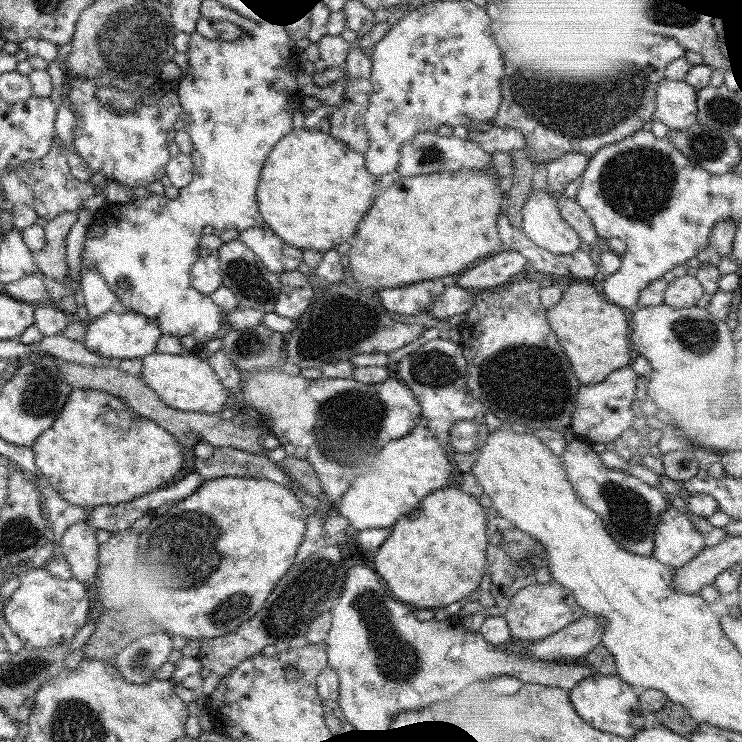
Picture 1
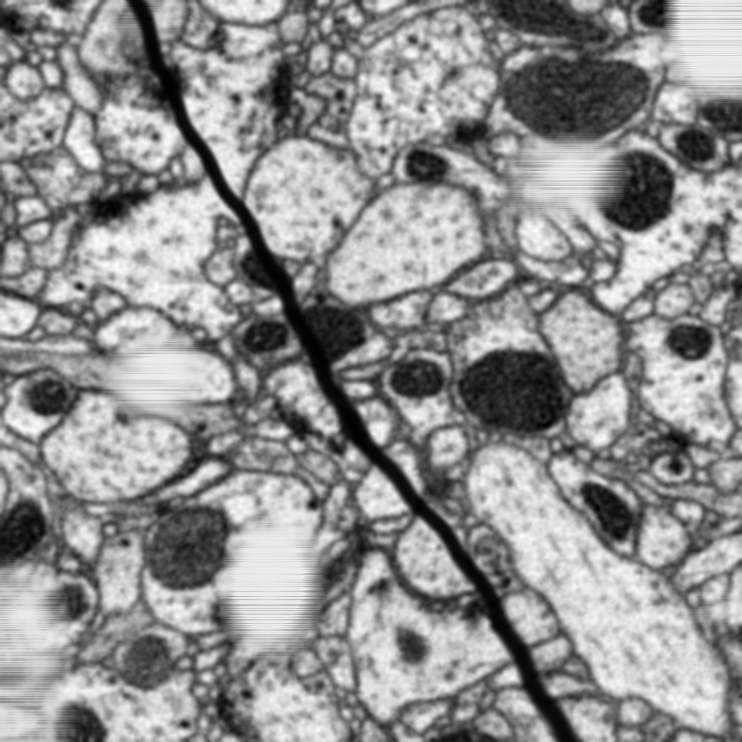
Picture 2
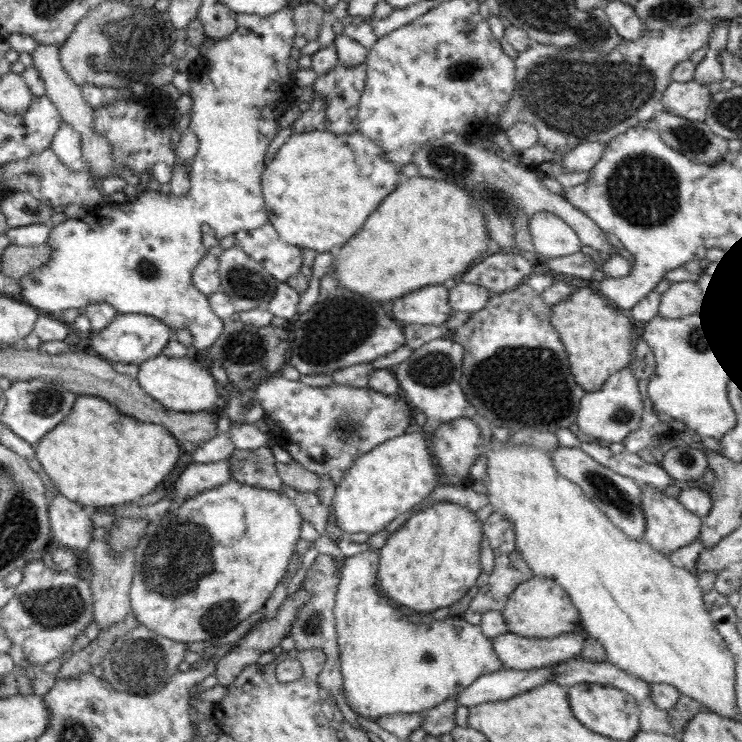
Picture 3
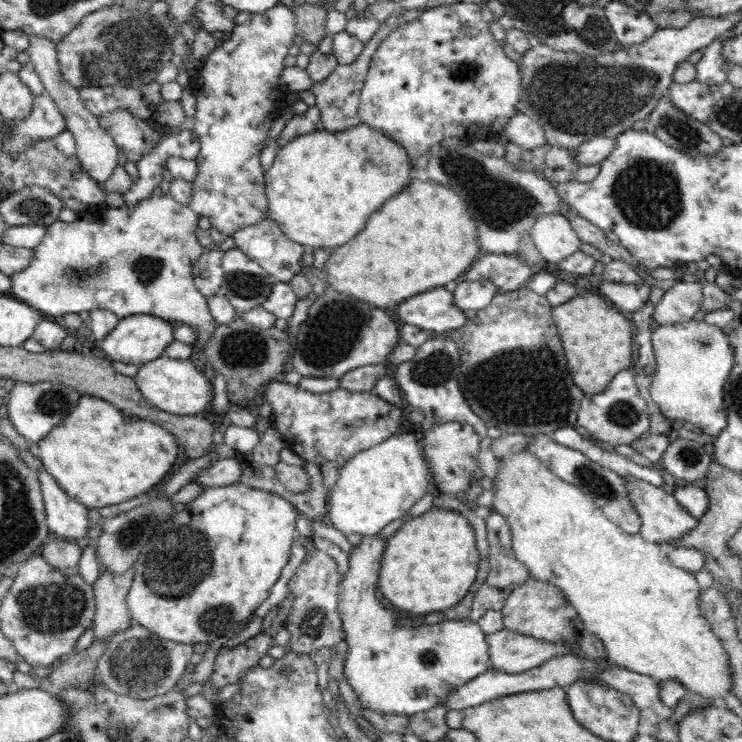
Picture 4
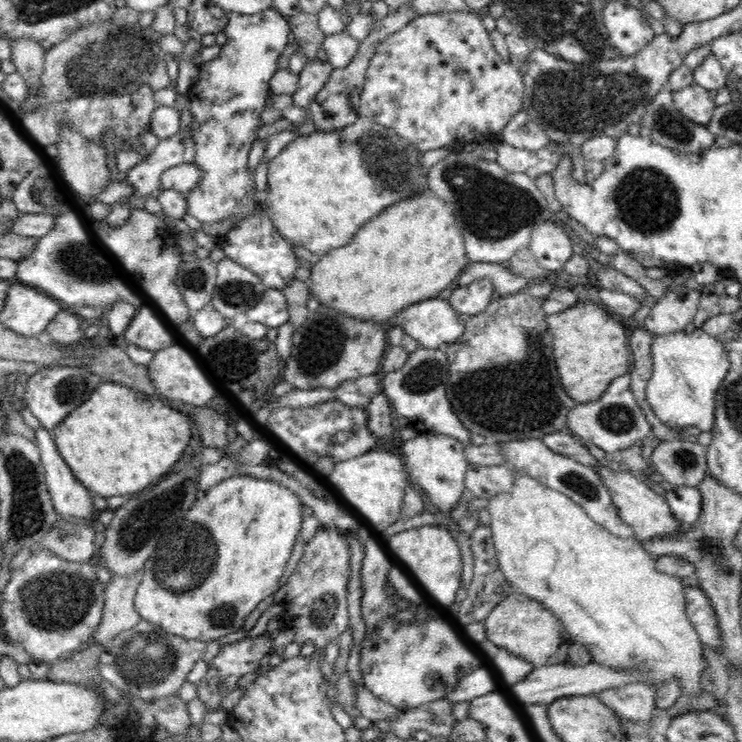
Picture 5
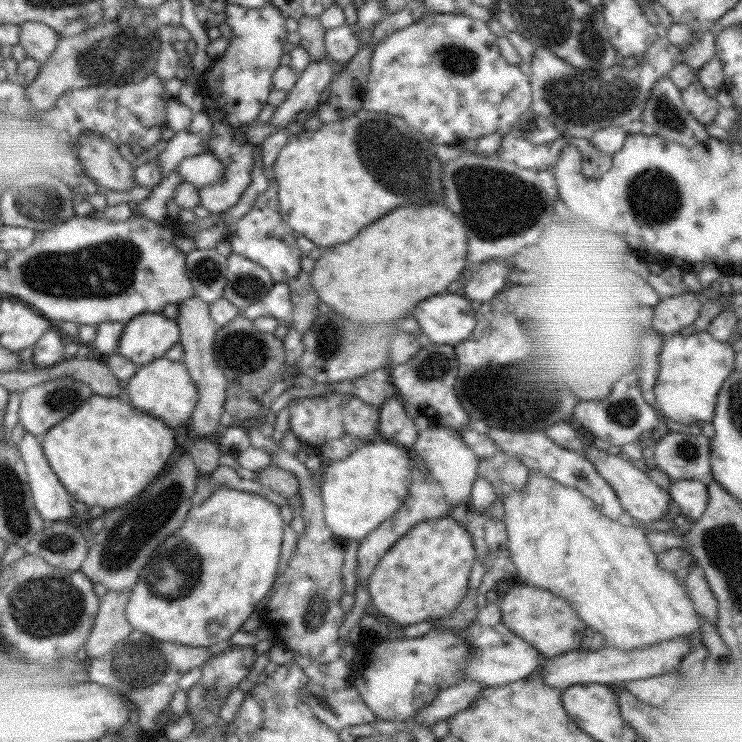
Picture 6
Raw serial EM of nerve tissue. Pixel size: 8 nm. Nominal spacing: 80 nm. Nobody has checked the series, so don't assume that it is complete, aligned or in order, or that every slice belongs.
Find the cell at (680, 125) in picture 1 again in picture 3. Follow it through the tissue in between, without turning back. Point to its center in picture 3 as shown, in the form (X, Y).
(690, 101)

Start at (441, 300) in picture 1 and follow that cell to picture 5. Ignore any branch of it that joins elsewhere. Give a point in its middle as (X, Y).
(471, 300)

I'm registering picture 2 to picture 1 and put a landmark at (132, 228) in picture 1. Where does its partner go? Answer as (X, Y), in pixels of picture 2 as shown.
(142, 222)

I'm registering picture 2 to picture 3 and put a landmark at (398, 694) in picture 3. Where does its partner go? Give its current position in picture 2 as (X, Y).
(414, 685)

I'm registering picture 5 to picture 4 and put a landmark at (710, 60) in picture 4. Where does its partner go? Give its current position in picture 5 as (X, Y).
(707, 62)

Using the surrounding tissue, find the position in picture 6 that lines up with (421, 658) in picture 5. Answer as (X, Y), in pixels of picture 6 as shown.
(408, 669)

